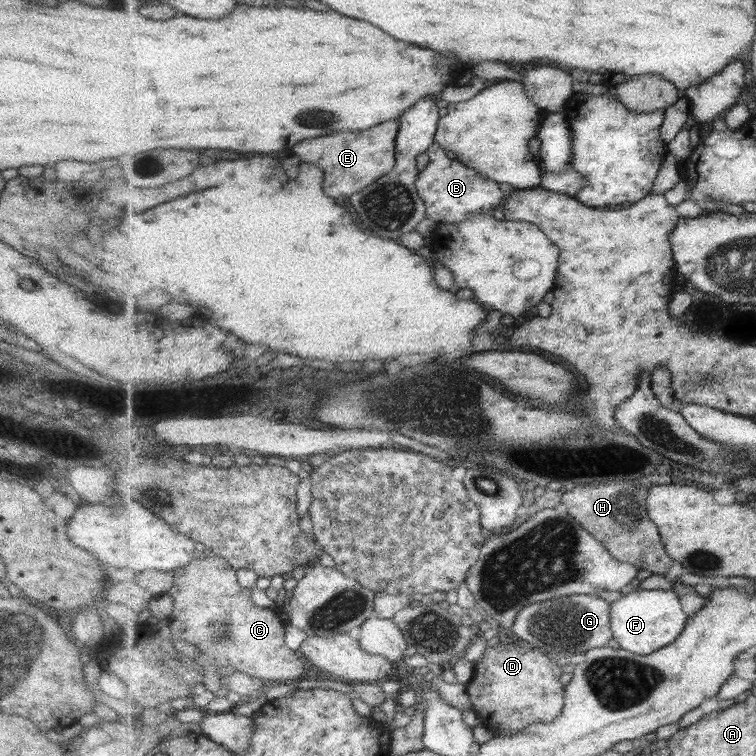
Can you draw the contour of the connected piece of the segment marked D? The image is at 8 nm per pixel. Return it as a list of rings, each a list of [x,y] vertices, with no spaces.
[[[500,643],[486,646],[481,658],[475,662],[476,675],[467,686],[467,694],[473,704],[478,718],[484,726],[489,727],[495,736],[509,736],[525,730],[532,724],[542,722],[547,724],[555,722],[564,713],[566,705],[566,685],[561,682],[563,676],[563,662],[559,657],[551,657],[549,654],[537,648],[532,648],[524,643]]]

